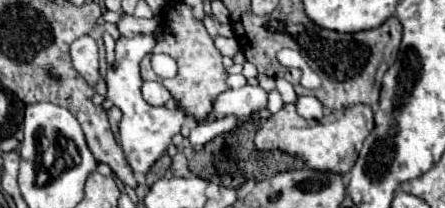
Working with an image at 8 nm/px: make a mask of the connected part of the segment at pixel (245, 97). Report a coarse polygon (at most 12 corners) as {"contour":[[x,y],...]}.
{"contour":[[246,84],[220,94],[206,122],[228,114],[248,118],[268,92]]}

